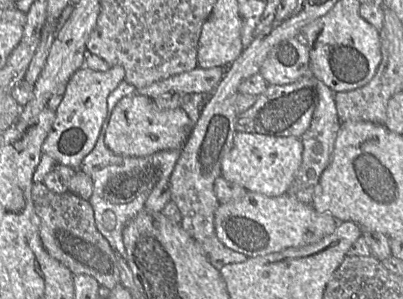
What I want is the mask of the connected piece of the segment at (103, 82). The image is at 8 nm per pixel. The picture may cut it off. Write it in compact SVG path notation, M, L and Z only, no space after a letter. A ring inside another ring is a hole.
M114 66L104 72L81 67L65 85L65 93L56 108L56 118L45 141L42 152L52 157L58 164L75 170L68 184L68 191L88 200L93 193L91 177L80 170L83 159L94 149L107 117L107 99L110 93L125 79L123 66Z

